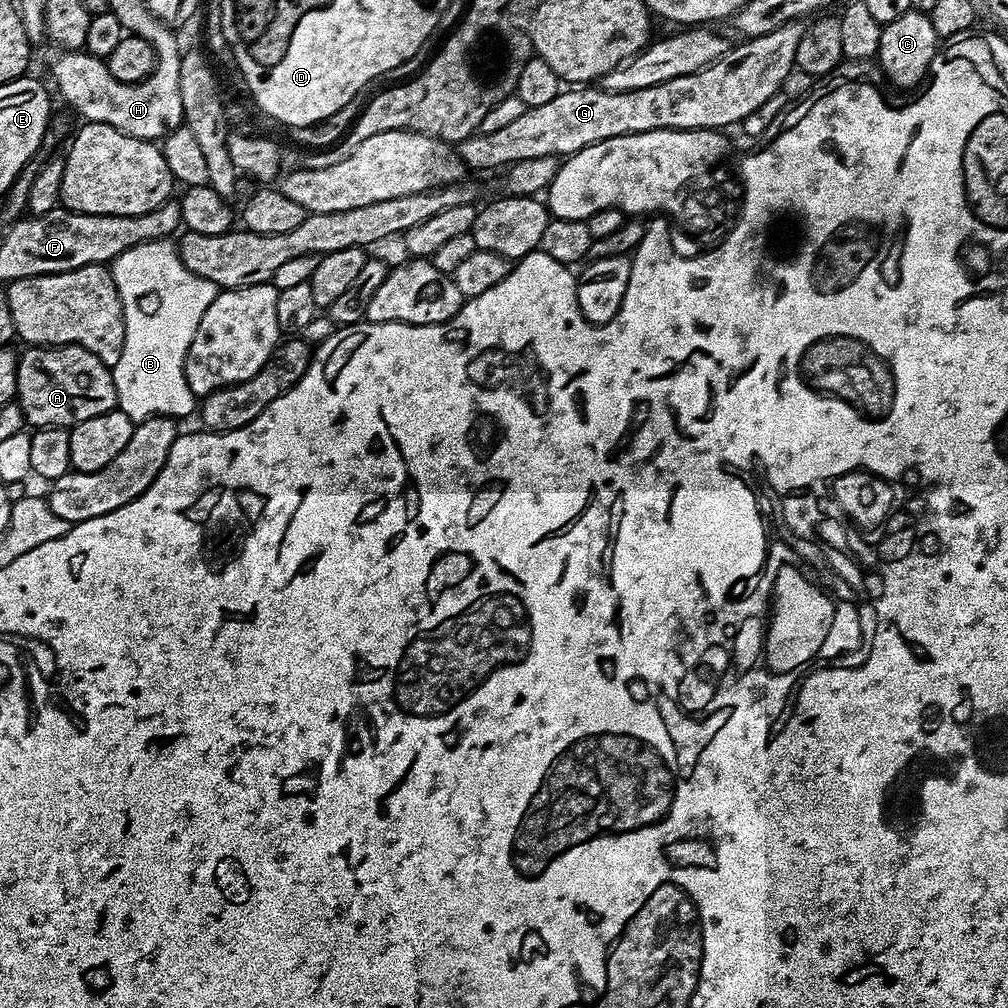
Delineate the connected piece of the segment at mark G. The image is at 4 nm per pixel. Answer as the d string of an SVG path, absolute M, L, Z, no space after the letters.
M803 19L791 20L770 34L762 34L745 39L744 44L729 47L721 60L715 60L710 66L694 74L682 74L682 78L670 78L670 82L658 82L658 86L646 86L643 90L626 90L625 92L607 92L603 86L572 86L562 90L558 98L546 102L543 106L525 108L519 118L502 126L502 130L493 132L477 131L475 134L459 141L458 151L461 160L469 169L500 168L514 162L530 158L554 156L567 158L580 152L586 146L594 146L606 138L618 138L622 134L642 134L646 130L698 130L714 128L728 130L731 124L743 125L744 120L758 106L763 106L774 94L785 87L788 75L796 68L796 51L798 42L802 42L806 24Z

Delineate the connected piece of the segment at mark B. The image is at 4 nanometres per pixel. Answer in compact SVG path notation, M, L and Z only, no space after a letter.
M171 239L146 242L126 250L117 260L112 261L110 271L124 311L122 358L118 358L118 362L111 368L119 411L134 422L148 420L152 416L181 418L191 412L193 415L198 408L198 398L184 377L184 359L198 330L198 322L202 322L202 314L206 314L210 302L214 302L218 291L216 284L186 270L177 245Z

